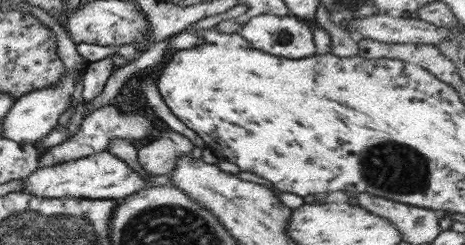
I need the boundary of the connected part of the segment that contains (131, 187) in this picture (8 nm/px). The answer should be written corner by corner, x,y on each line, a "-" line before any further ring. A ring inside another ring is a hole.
106,150
95,152
86,157
81,157
71,161
59,162
49,167
39,166
25,178
24,187
20,191
25,191
37,197
77,197
88,199
121,199
128,197
129,194
135,194
139,190
147,188
147,176
138,174
119,160
117,157
109,154

